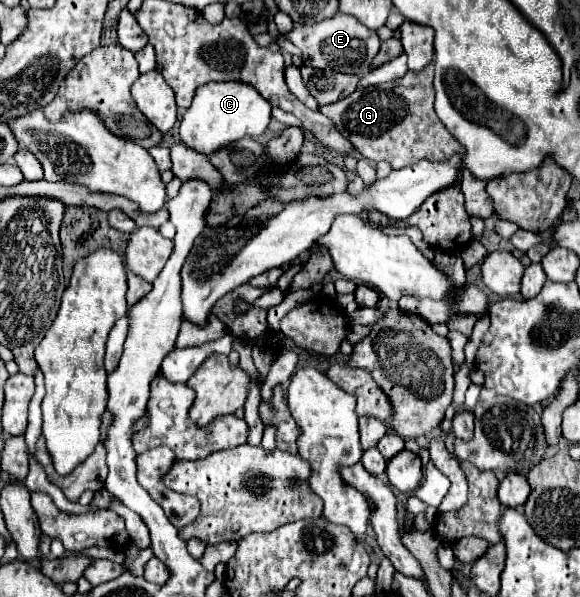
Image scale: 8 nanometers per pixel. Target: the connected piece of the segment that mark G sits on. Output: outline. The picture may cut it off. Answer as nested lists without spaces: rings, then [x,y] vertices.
[[[428,64],[422,72],[408,70],[402,80],[388,82],[382,88],[358,88],[340,102],[320,106],[320,112],[328,116],[338,126],[340,134],[352,142],[354,150],[368,160],[386,160],[392,164],[392,168],[404,168],[420,160],[444,162],[452,158],[452,154],[460,154],[462,146],[456,142],[456,138],[452,138],[448,128],[434,112],[432,80],[434,64]]]

